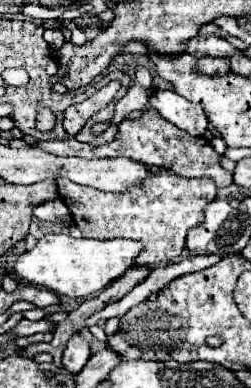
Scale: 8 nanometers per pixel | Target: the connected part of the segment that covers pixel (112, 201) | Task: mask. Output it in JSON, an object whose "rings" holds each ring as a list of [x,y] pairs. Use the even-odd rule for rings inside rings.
{"rings":[[[159,170],[153,180],[141,186],[129,188],[123,194],[107,194],[93,190],[89,186],[73,184],[71,180],[57,178],[61,200],[69,206],[75,226],[87,238],[111,240],[111,238],[131,238],[145,244],[145,252],[137,258],[141,266],[171,264],[173,258],[181,256],[185,250],[187,230],[201,224],[203,208],[217,198],[217,186],[209,178],[181,178],[169,170]]]}

